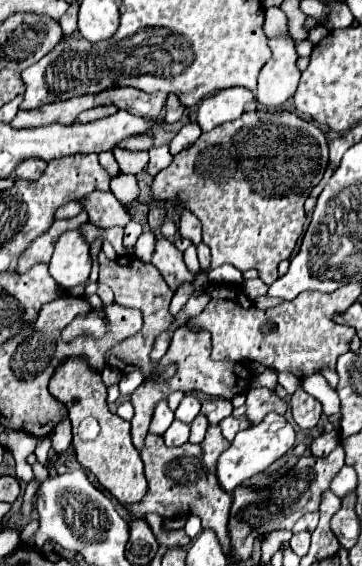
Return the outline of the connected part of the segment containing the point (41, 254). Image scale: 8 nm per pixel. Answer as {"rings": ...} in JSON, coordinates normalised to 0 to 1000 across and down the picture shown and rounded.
{"rings":[[[227,371],[215,382],[204,385],[188,385],[188,389],[155,389],[138,406],[116,417],[105,417],[72,442],[72,449],[61,449],[50,456],[50,481],[72,481],[83,470],[105,466],[105,463],[138,463],[138,452],[144,452],[144,442],[149,442],[149,431],[155,424],[166,420],[166,413],[177,406],[199,406],[210,399],[227,399],[232,392],[243,392],[243,378]]]}

